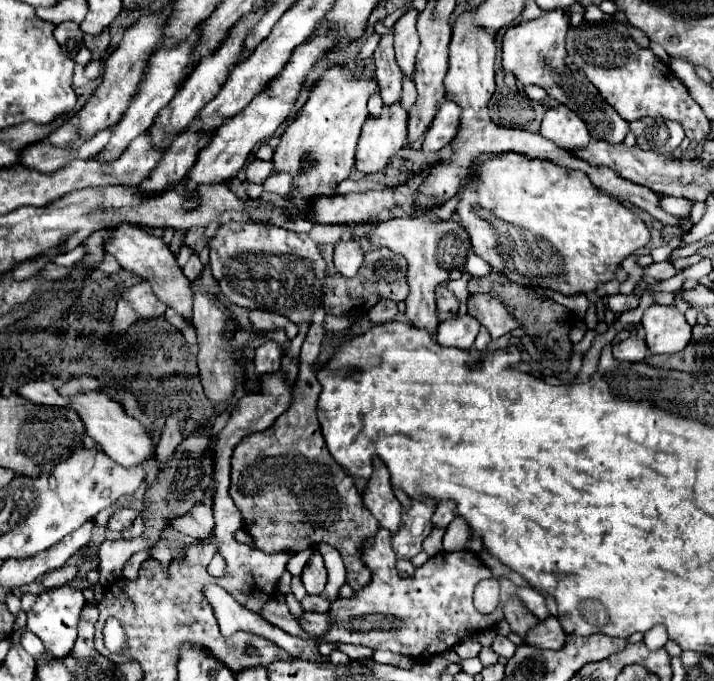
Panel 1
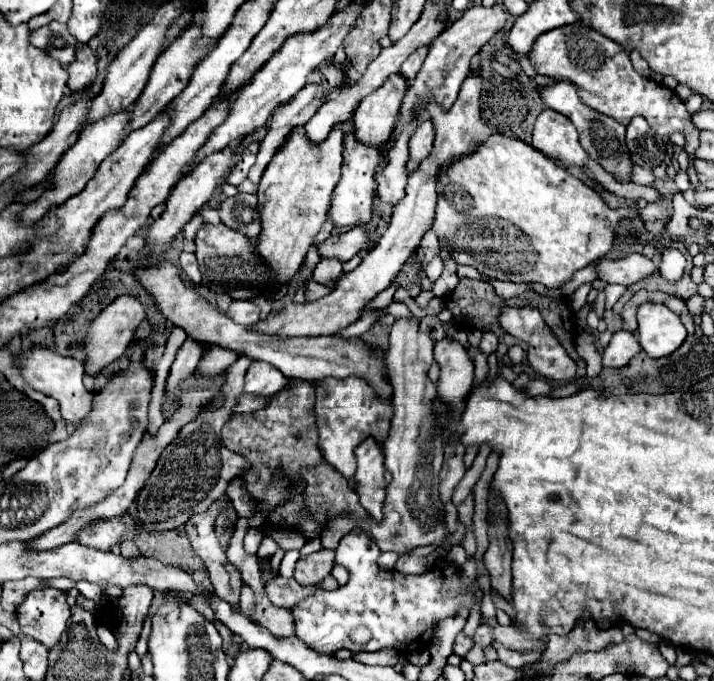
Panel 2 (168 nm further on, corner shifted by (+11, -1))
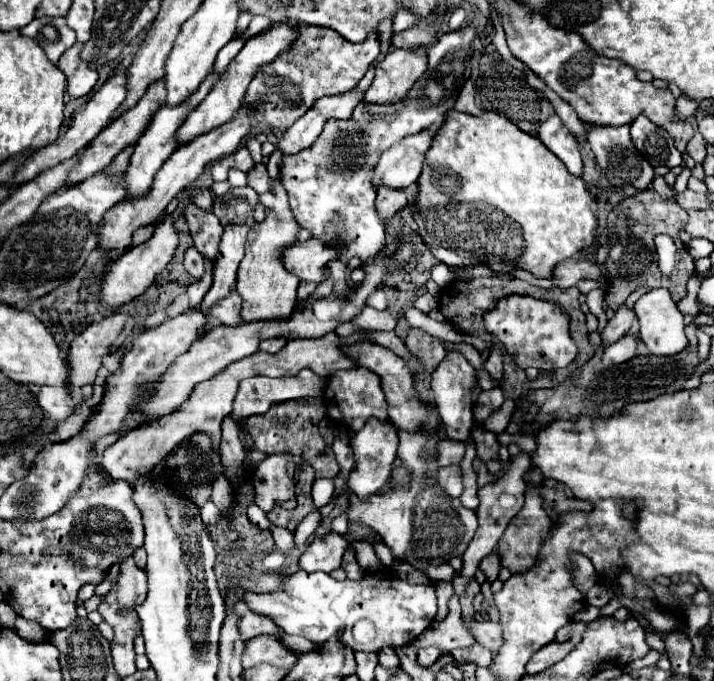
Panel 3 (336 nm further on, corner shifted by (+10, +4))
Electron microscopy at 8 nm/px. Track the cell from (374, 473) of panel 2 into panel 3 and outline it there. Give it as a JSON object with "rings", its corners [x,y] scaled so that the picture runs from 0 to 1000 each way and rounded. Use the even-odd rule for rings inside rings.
{"rings":[[[517,614],[514,623],[492,643],[492,658],[497,667],[497,684],[486,702],[489,720],[503,728],[506,734],[514,734],[525,722],[531,722],[548,696],[548,681],[556,670],[556,631],[548,620],[534,620],[528,614]]]}

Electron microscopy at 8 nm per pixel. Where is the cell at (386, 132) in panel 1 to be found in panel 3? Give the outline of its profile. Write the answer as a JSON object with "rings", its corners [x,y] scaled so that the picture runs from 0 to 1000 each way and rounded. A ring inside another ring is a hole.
{"rings":[[[550,73],[528,97],[522,123],[508,141],[514,153],[556,153],[567,147],[578,123],[595,109],[595,73],[573,79],[573,73]]]}

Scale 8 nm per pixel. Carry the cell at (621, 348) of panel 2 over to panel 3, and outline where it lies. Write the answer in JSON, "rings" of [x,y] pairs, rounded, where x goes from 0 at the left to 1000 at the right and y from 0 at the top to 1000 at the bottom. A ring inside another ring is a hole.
{"rings":[[[881,490],[881,493],[873,493],[873,496],[867,496],[864,502],[859,502],[856,508],[847,511],[845,532],[847,532],[850,537],[856,537],[856,535],[870,535],[870,532],[884,529],[889,520],[892,520],[892,493]]]}

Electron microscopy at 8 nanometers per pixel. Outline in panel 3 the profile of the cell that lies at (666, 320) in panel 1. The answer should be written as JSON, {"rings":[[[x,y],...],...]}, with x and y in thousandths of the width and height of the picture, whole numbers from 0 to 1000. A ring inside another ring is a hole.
{"rings":[[[917,423],[889,443],[895,493],[917,523],[943,523],[962,508],[957,461],[940,441],[937,426]]]}

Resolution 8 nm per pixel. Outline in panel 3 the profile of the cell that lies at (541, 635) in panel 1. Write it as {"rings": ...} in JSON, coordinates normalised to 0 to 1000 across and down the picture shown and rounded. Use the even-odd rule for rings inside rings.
{"rings":[[[654,913],[651,922],[660,925],[660,931],[668,937],[668,943],[674,943],[679,952],[685,952],[690,960],[696,954],[702,954],[702,949],[707,946],[704,940],[704,922],[699,913]]]}

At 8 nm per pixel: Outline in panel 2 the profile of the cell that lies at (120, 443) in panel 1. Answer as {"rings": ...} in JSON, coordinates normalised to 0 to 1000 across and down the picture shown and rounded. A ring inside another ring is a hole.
{"rings":[[[42,510],[36,515],[22,518],[20,527],[25,530],[25,542],[28,542],[31,557],[34,557],[34,562],[39,568],[81,586],[90,618],[109,624],[126,606],[132,580],[126,574],[120,574],[118,565],[115,565],[118,530],[109,530],[104,524],[87,524],[87,521],[81,521],[81,518],[76,518],[76,515],[64,512],[64,510]]]}

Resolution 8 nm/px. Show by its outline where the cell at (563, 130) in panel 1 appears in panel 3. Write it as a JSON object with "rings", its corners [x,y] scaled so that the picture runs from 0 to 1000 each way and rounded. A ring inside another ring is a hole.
{"rings":[[[772,167],[763,179],[755,185],[755,206],[794,244],[794,250],[803,258],[814,258],[814,226],[811,211],[803,200],[803,194],[786,179],[780,167]]]}

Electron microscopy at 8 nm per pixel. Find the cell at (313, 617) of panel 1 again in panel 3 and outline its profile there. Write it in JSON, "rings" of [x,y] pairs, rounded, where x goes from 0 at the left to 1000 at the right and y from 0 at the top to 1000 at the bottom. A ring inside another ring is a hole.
{"rings":[[[335,878],[335,884],[329,887],[329,899],[335,905],[335,922],[340,931],[340,940],[352,940],[357,934],[368,934],[368,931],[380,931],[380,934],[394,934],[396,928],[391,925],[391,919],[368,902],[357,902],[340,878]]]}

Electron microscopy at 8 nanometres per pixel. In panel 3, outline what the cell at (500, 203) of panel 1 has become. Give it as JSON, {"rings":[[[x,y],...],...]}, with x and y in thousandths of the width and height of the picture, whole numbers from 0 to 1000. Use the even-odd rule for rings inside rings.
{"rings":[[[632,162],[623,170],[623,182],[620,188],[609,197],[606,214],[598,220],[595,226],[595,244],[592,253],[584,264],[587,282],[584,282],[584,314],[581,314],[581,326],[587,332],[587,344],[592,347],[595,358],[604,364],[604,370],[626,391],[632,394],[648,394],[648,391],[682,391],[690,399],[718,399],[718,396],[741,396],[744,402],[755,405],[755,408],[772,408],[775,396],[783,385],[789,385],[791,379],[800,379],[805,373],[811,373],[817,364],[825,364],[833,358],[833,347],[836,347],[836,294],[828,285],[828,273],[811,261],[803,258],[791,250],[791,241],[775,229],[766,214],[761,209],[755,209],[755,203],[741,200],[738,194],[730,194],[724,185],[718,185],[718,179],[713,179],[707,170],[702,167],[690,167],[690,164],[679,164],[676,170],[657,170],[648,164],[637,164]]]}

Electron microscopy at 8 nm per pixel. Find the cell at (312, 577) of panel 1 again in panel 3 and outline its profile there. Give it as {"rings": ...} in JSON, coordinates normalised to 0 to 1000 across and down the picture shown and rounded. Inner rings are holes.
{"rings":[[[461,781],[450,790],[441,790],[419,819],[419,834],[427,840],[466,840],[478,831],[486,793],[478,784]]]}

